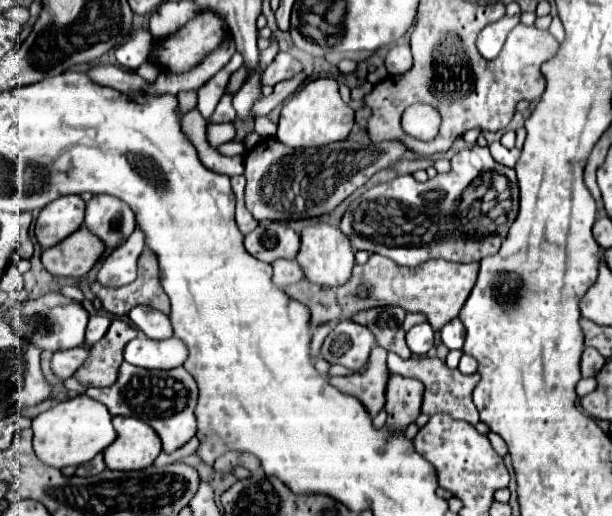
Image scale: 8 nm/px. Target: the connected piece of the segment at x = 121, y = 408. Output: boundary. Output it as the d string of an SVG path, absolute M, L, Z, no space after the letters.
M124 363L120 367L118 381L112 387L88 388L88 395L104 403L110 415L132 415L148 423L160 435L162 449L166 453L176 451L196 435L194 407L198 399L198 387L194 377L184 367L176 367L170 371L154 371Z

